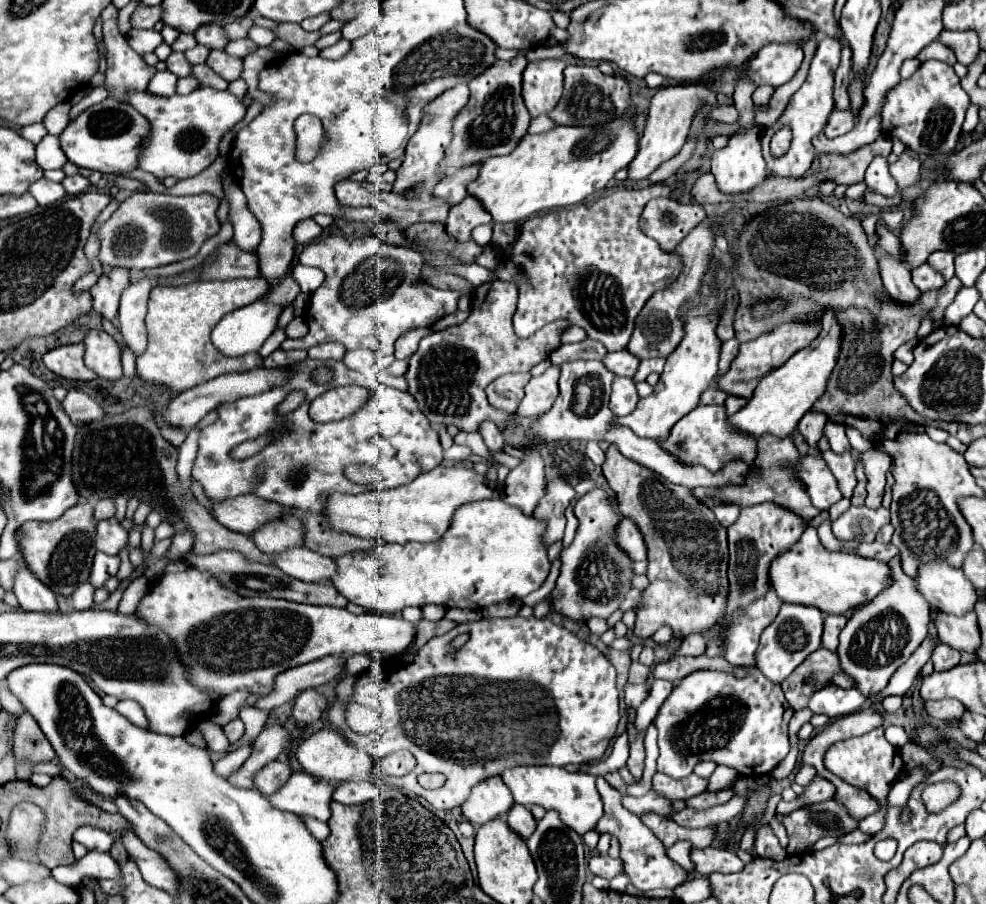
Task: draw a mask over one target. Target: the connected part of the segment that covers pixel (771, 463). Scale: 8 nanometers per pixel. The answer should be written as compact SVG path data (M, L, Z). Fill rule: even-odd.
M762 436L758 440L758 456L752 464L756 464L756 472L748 476L748 484L728 484L728 488L694 488L692 496L706 508L714 510L718 504L738 504L740 508L762 504L762 502L774 502L784 508L790 508L792 512L800 514L802 518L810 520L818 516L818 508L812 506L808 496L804 496L804 484L800 484L800 478L796 476L796 470L792 464L800 460L798 448L794 446L792 436L778 438L778 436Z

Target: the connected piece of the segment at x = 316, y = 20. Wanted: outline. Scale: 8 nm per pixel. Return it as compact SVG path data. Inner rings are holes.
M320 14L320 16L314 16L314 18L304 20L300 26L302 26L304 30L308 30L308 32L316 32L316 30L320 30L328 20L330 20L330 14Z

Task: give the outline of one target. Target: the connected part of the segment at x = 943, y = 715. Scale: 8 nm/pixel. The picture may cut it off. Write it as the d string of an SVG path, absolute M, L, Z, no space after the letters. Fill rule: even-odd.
M936 700L936 702L924 702L924 714L934 720L948 720L948 718L962 718L964 704L958 700Z

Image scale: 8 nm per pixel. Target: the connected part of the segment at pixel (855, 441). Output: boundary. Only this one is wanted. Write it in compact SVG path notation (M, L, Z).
M845 426L845 432L853 451L860 453L873 449L873 443L864 438L856 428Z

